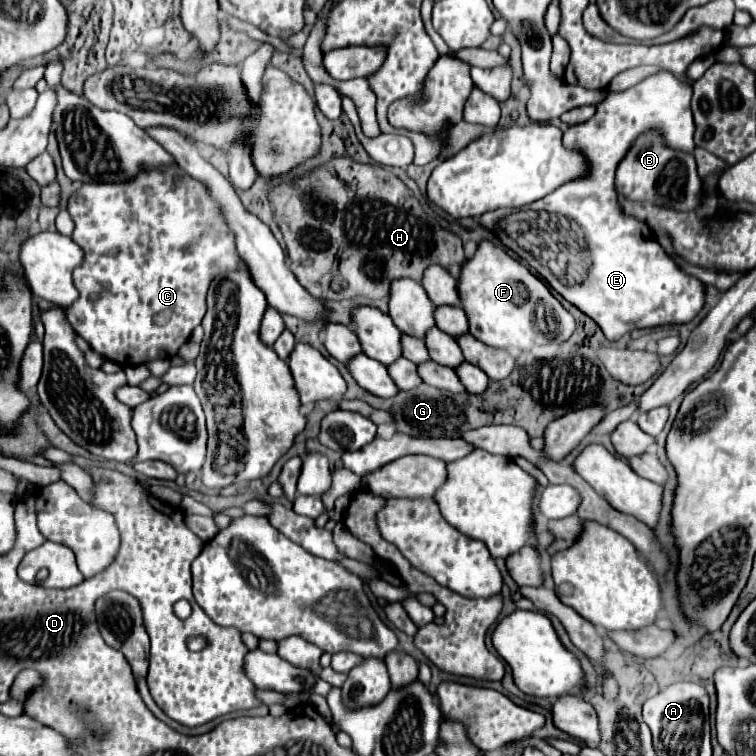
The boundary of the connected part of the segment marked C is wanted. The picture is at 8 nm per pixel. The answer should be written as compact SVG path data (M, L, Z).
M152 168L152 170L142 170L138 172L132 180L128 182L112 182L112 184L84 184L80 186L70 198L68 198L68 212L74 220L74 232L72 232L72 240L82 248L84 258L82 264L74 268L74 286L80 292L78 300L66 308L66 318L70 322L70 326L74 328L74 332L78 336L82 336L90 348L94 352L98 352L100 356L104 356L106 360L112 360L120 366L138 366L150 360L158 360L158 358L172 358L176 356L178 348L190 338L192 330L202 322L204 314L206 314L206 292L210 288L210 282L228 270L236 270L240 264L240 256L236 252L236 242L234 242L234 234L230 232L230 226L222 214L220 204L212 198L212 194L208 192L208 188L200 182L190 178L186 172L182 172L182 168Z

